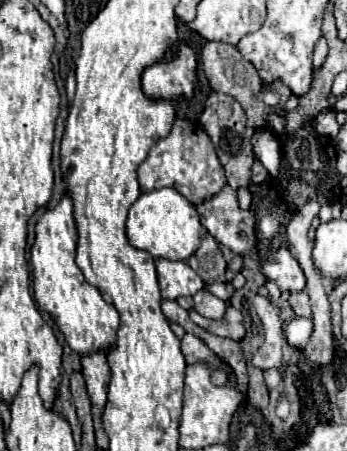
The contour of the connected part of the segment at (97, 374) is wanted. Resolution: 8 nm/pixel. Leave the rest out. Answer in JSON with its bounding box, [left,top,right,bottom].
[82,352,110,410]

